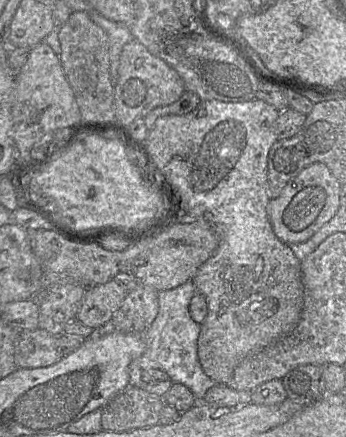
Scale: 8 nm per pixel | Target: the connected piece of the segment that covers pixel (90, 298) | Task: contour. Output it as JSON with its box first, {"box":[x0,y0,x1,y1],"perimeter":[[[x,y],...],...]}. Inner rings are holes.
{"box":[76,281,127,329],"perimeter":[[[116,281],[87,287],[76,318],[92,329],[101,327],[112,319],[127,292]]]}

